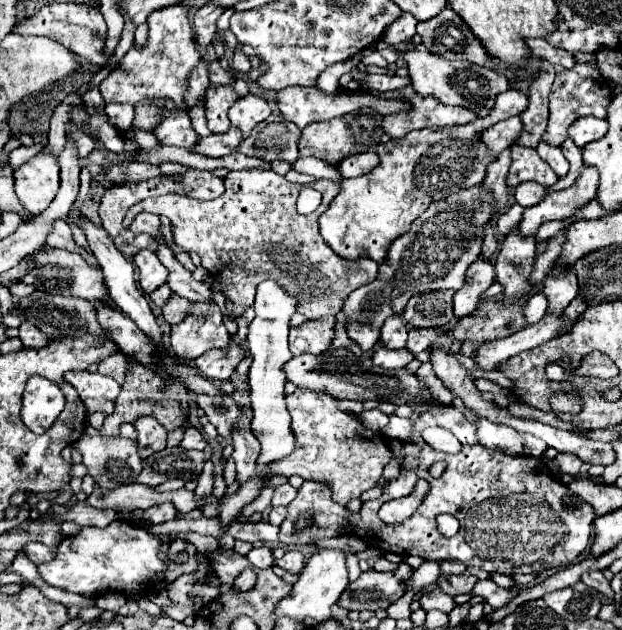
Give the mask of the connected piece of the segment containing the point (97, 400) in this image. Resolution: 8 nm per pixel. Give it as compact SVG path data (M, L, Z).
M89 370L67 372L63 378L79 392L89 414L97 410L105 414L113 412L115 398L119 396L119 384L113 378L103 376L99 372L89 372Z

